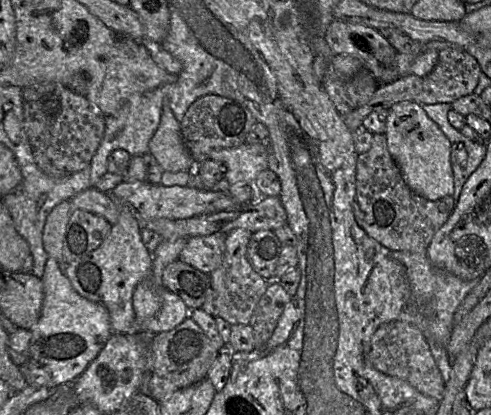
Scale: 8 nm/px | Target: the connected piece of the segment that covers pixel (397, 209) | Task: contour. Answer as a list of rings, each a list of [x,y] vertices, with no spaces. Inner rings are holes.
[[[374,134],[370,150],[358,156],[356,201],[364,213],[364,231],[372,239],[390,250],[408,252],[426,252],[434,234],[448,220],[456,205],[453,196],[431,201],[413,192],[404,181],[398,165],[388,150],[385,134]]]

